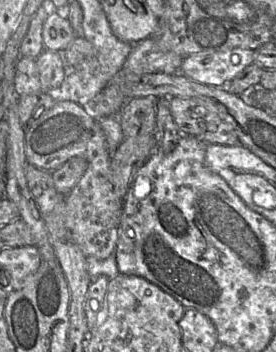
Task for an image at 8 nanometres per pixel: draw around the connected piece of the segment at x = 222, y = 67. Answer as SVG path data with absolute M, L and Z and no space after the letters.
M232 48L184 57L181 73L202 84L226 87L242 70L254 63L255 50Z

